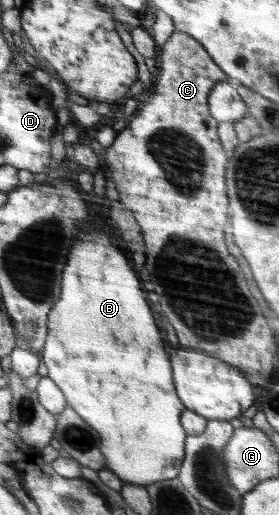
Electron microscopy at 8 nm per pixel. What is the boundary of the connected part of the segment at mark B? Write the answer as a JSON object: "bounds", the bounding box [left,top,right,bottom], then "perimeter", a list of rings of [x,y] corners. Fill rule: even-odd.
{"bounds":[41,223,189,486],"perimeter":[[[91,223],[84,228],[84,233],[80,233],[77,241],[72,247],[69,263],[64,274],[63,295],[59,303],[52,309],[49,319],[50,335],[47,338],[47,344],[41,355],[43,361],[49,369],[49,377],[53,378],[59,387],[66,394],[69,405],[80,412],[88,423],[98,432],[104,440],[104,456],[108,458],[108,471],[113,471],[124,484],[139,484],[140,486],[148,486],[150,484],[159,483],[161,480],[172,480],[179,478],[183,470],[184,462],[187,460],[187,441],[189,438],[187,429],[183,426],[183,416],[187,411],[187,404],[180,398],[179,391],[175,383],[175,368],[170,362],[170,354],[166,350],[164,344],[164,336],[160,326],[156,324],[156,316],[154,310],[148,302],[148,298],[144,298],[144,290],[142,290],[142,280],[138,278],[130,258],[124,254],[124,250],[120,250],[120,246],[116,246],[110,236],[104,234],[104,228],[96,228],[90,230]]]}

